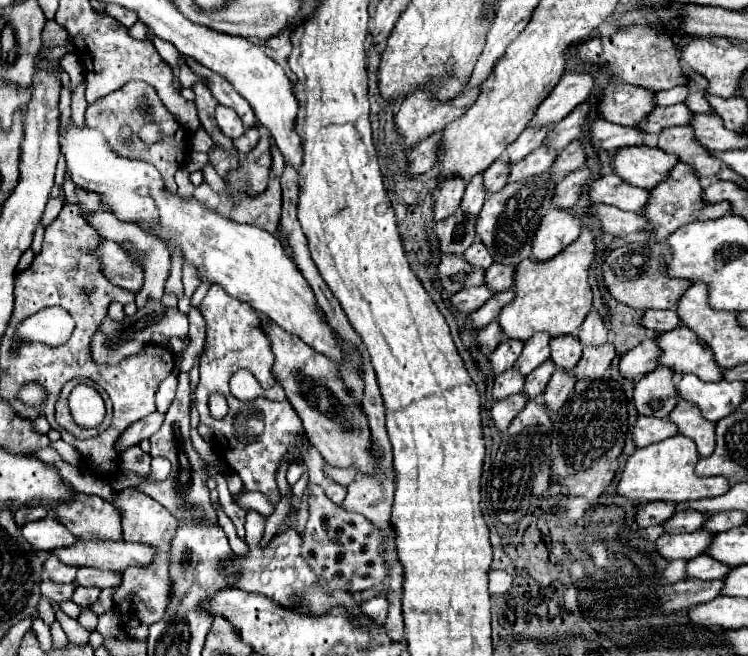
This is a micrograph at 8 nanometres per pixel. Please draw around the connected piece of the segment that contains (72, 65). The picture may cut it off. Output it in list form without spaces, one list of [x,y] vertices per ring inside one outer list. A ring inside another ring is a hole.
[[[69,52],[69,54],[65,54],[59,60],[59,66],[69,74],[69,78],[71,78],[71,92],[75,92],[75,88],[83,82],[83,66],[79,64],[79,58],[73,52]]]

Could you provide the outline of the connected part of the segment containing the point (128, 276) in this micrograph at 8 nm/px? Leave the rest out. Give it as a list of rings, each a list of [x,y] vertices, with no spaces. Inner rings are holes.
[[[101,240],[99,248],[95,250],[95,256],[101,262],[103,274],[111,284],[133,292],[143,286],[143,268],[131,262],[131,258],[123,254],[117,242]]]

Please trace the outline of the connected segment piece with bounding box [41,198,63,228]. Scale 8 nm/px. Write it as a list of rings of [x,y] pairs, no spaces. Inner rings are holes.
[[[51,198],[49,202],[47,202],[47,208],[45,208],[45,214],[43,214],[43,218],[41,218],[41,224],[43,224],[43,228],[47,228],[57,216],[59,216],[59,212],[61,212],[61,200],[59,198]]]

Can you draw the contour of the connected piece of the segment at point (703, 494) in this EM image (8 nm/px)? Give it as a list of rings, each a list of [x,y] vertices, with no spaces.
[[[671,436],[663,442],[649,444],[645,448],[637,448],[625,462],[625,468],[617,482],[617,494],[637,500],[637,502],[687,502],[699,498],[713,498],[727,492],[729,482],[723,476],[699,478],[695,476],[695,464],[699,454],[695,452],[695,444],[685,440],[685,436]]]

